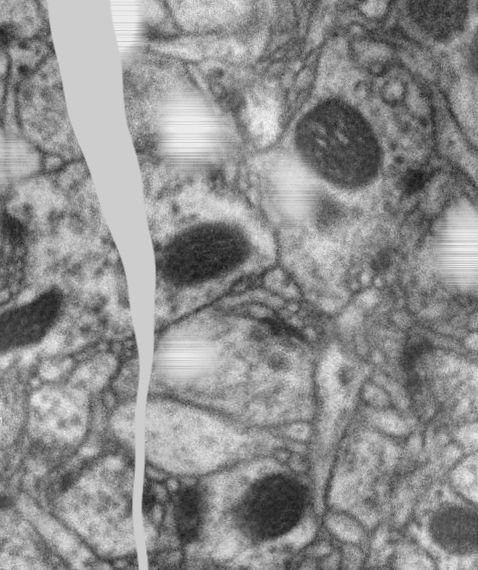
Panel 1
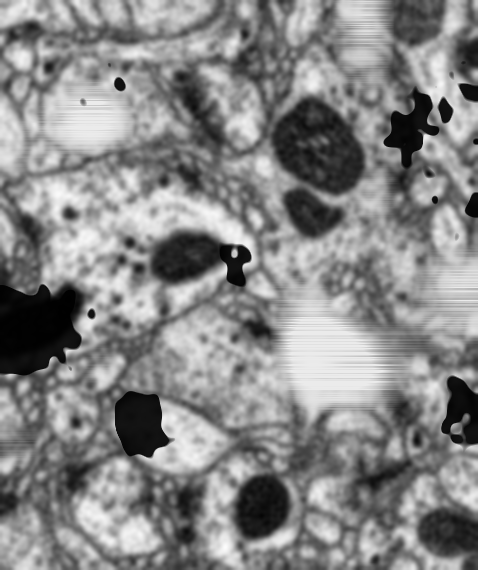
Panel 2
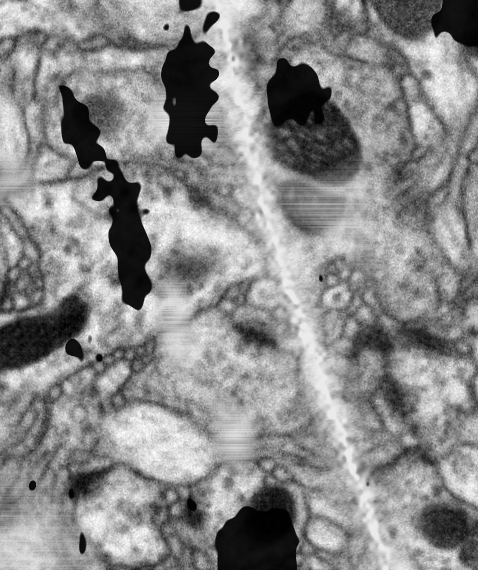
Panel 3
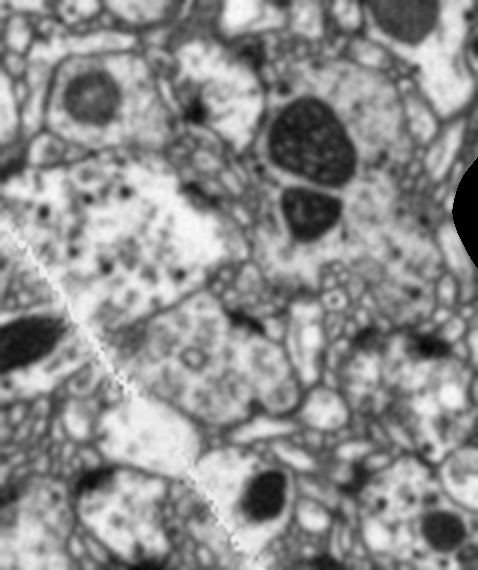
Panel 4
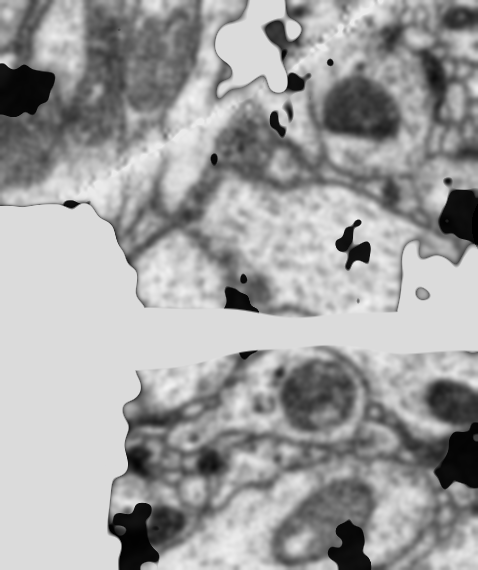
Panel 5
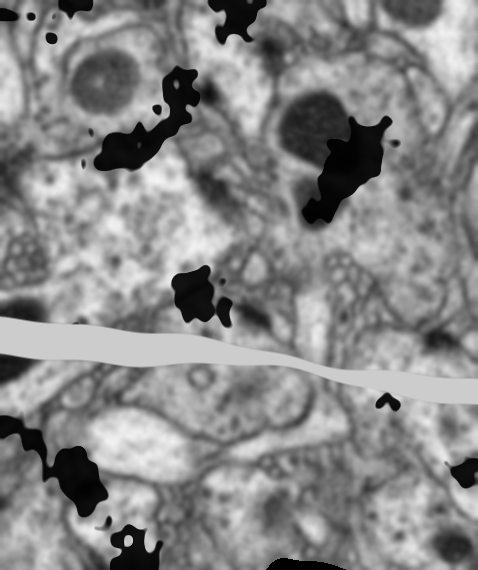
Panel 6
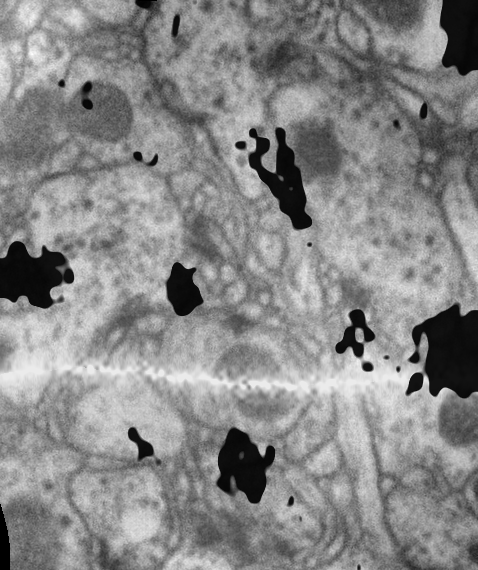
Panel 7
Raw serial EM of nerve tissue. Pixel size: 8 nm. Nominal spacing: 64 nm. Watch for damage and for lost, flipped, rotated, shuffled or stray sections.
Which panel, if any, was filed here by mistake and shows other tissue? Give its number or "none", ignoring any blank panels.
5

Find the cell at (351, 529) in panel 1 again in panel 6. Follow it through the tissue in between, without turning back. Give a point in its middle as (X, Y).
(313, 527)

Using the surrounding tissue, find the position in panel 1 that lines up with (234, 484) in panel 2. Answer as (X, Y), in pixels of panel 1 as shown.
(247, 483)

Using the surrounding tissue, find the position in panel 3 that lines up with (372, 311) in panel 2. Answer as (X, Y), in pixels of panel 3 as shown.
(369, 302)

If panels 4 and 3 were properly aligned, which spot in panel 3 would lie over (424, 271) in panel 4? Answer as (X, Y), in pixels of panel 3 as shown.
(427, 269)

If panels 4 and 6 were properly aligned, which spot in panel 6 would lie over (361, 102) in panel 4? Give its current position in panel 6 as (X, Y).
(369, 93)

